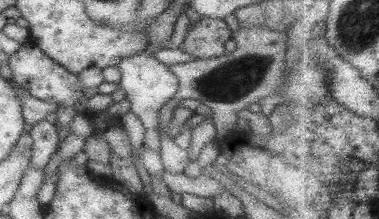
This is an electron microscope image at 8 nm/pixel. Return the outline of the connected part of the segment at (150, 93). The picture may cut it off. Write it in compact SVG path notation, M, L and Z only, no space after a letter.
M147 45L145 50L141 53L121 58L116 63L116 67L120 71L120 80L118 82L119 89L125 94L125 98L130 103L130 108L133 115L139 118L143 128L145 129L145 139L143 145L147 145L150 149L158 149L160 138L156 130L156 120L158 119L159 108L167 103L167 100L176 93L178 88L178 81L173 72L157 59L151 56L151 52L157 50L155 45Z

